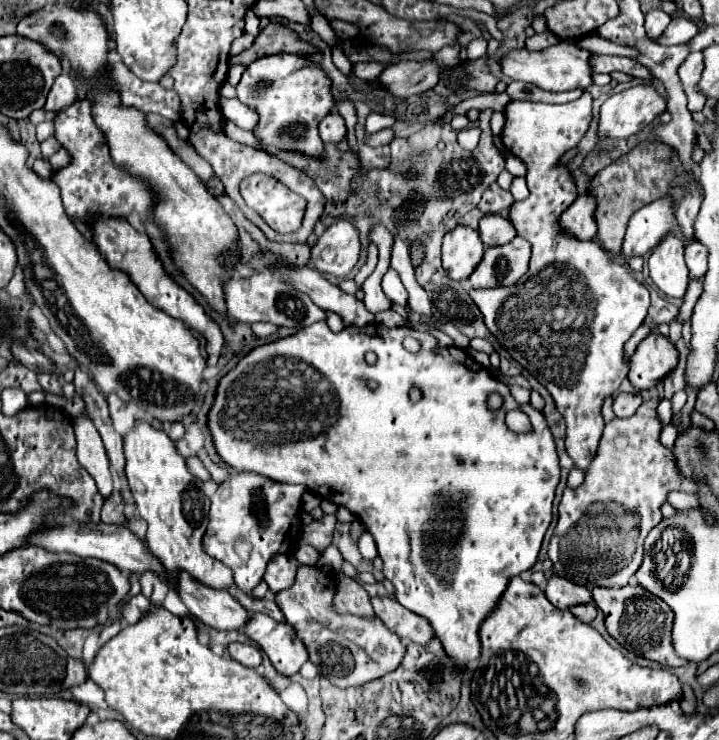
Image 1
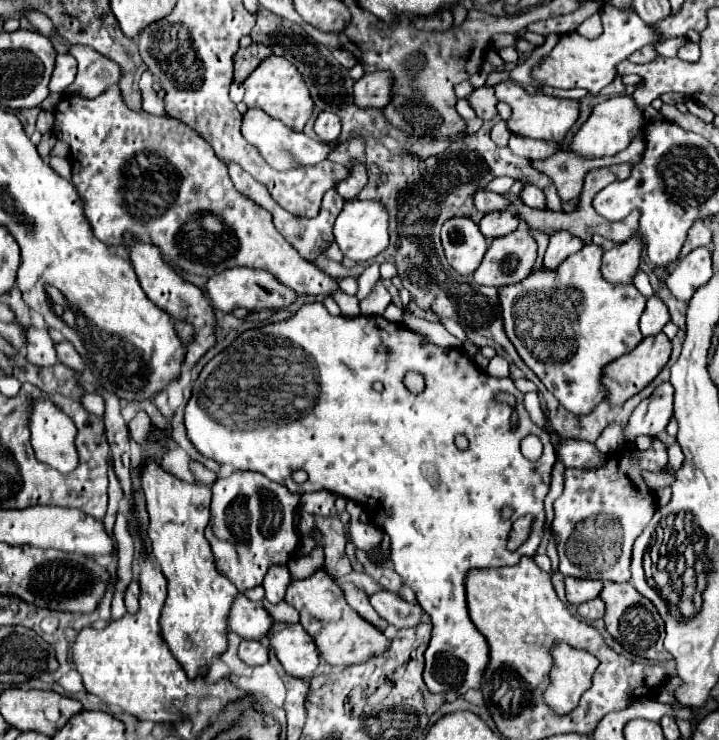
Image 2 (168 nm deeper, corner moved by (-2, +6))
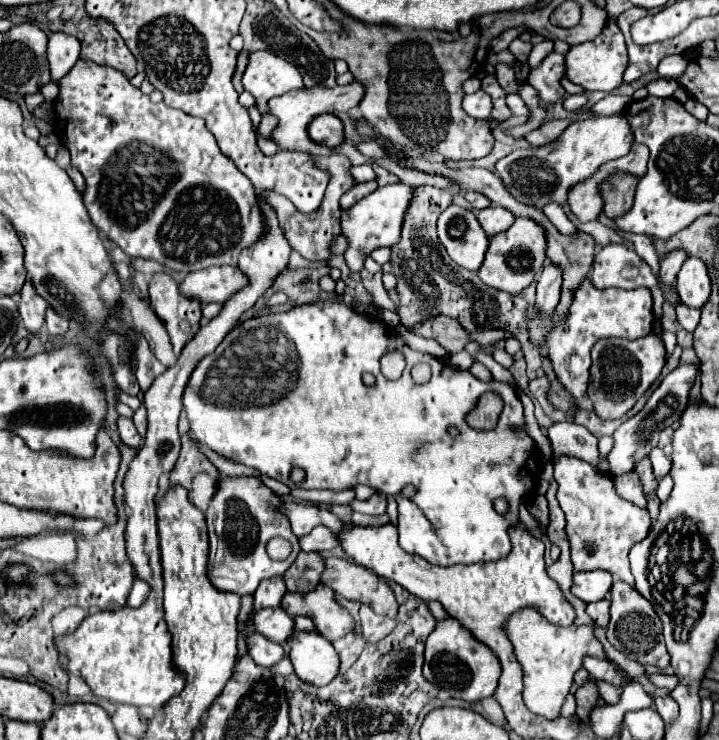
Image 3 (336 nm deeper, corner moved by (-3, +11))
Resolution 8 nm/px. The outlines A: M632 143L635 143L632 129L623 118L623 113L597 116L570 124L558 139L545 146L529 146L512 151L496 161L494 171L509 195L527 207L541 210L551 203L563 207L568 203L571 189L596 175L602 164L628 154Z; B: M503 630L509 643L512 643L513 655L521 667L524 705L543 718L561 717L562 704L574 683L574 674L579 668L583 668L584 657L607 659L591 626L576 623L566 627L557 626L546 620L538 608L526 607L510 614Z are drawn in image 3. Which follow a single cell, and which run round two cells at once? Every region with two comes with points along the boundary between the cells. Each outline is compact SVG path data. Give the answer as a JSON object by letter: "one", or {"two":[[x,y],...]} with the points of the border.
{"A":"one","B":"one"}

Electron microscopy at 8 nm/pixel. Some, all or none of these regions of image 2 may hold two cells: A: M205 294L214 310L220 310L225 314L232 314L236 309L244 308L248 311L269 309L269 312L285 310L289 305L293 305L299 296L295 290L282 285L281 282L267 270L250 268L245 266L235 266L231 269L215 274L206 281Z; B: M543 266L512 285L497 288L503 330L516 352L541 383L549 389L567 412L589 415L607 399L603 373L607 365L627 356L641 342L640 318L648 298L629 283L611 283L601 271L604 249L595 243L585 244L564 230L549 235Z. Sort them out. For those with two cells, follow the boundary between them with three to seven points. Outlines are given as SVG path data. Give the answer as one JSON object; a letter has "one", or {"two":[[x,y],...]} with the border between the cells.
{"A":"one","B":{"two":[[586,244],[573,254],[567,256],[555,268],[543,266]]}}

